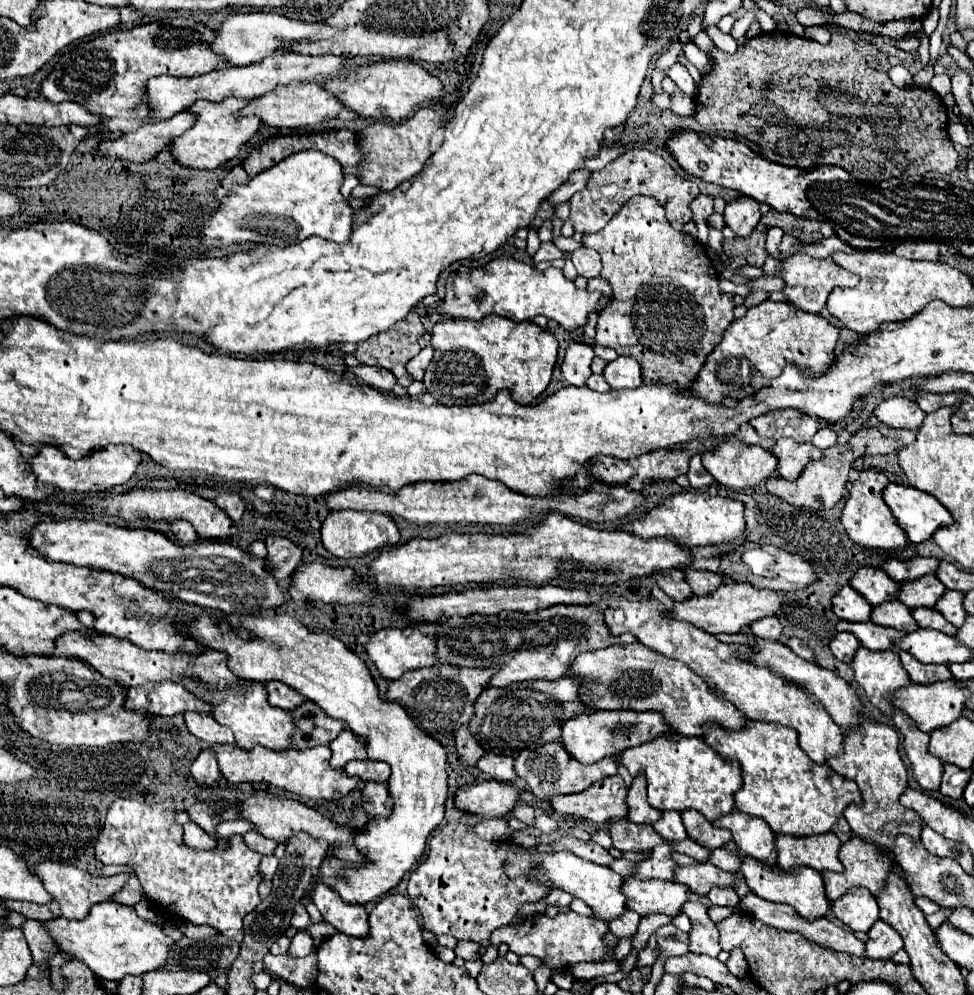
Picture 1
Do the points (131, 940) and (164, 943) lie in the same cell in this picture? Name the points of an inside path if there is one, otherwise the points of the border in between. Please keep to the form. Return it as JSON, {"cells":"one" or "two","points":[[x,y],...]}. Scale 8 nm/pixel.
{"cells":"one","points":[[158,935]]}

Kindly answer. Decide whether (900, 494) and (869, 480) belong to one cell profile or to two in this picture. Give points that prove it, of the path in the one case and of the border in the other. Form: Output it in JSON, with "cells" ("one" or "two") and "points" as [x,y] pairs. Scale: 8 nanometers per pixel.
{"cells":"two","points":[[890,483],[883,489],[883,499],[893,512],[899,527],[907,534],[908,539]]}

